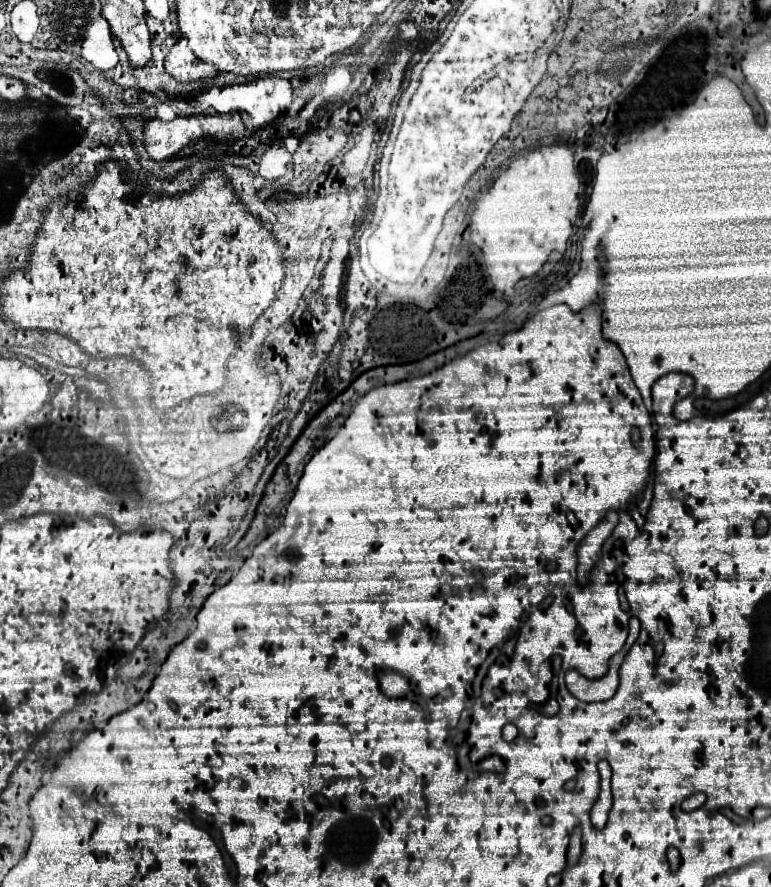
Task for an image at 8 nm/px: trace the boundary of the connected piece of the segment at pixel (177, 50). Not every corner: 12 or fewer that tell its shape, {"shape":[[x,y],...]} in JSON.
{"shape":[[184,36],[168,52],[166,70],[182,84],[218,76]]}

